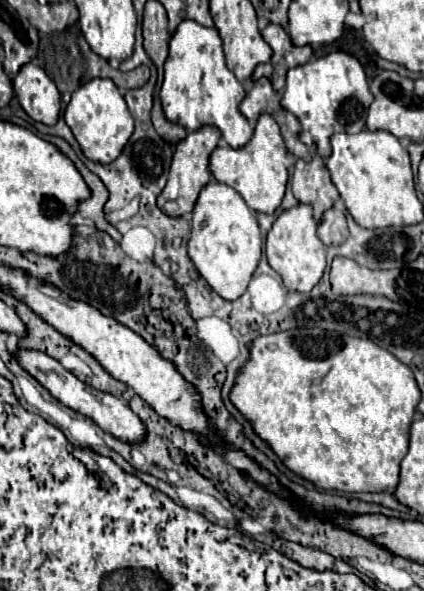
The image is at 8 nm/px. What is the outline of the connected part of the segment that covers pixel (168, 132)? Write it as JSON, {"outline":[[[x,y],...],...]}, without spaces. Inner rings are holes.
{"outline":[[[153,106],[151,120],[153,120],[153,126],[159,132],[159,136],[163,136],[163,140],[167,140],[167,142],[179,142],[179,140],[183,140],[183,136],[187,136],[187,130],[183,126],[173,124],[165,118],[161,106]]]}

